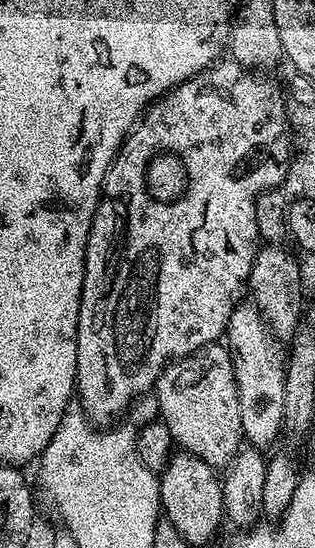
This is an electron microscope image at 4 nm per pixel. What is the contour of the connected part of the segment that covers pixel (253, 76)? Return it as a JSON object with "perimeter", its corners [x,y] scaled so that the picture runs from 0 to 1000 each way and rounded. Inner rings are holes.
{"perimeter":[[[737,106],[695,108],[635,135],[597,142],[581,153],[565,153],[517,175],[505,175],[451,206],[438,224],[375,268],[375,283],[349,299],[337,330],[324,336],[321,363],[311,381],[298,385],[298,403],[279,427],[273,473],[260,493],[260,549],[248,575],[241,730],[244,735],[248,730],[260,735],[251,739],[257,750],[270,752],[273,765],[302,777],[371,776],[397,761],[387,757],[422,741],[425,728],[498,703],[533,661],[575,659],[581,650],[603,650],[613,642],[632,642],[641,635],[702,622],[746,562],[771,546],[775,520],[794,509],[800,478],[825,451],[813,363],[822,352],[879,345],[898,334],[911,294],[927,285],[927,248],[914,239],[914,193],[898,182],[902,168],[844,139],[854,137],[762,120]],[[451,336],[540,336],[540,372],[489,372],[489,365],[463,358],[463,343],[451,343]]]}

